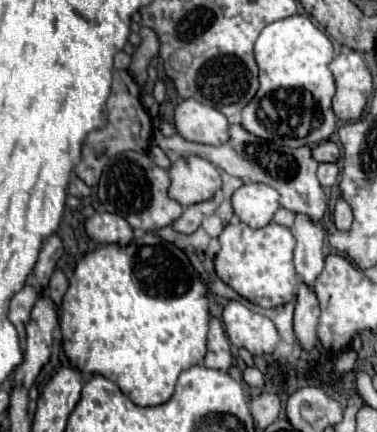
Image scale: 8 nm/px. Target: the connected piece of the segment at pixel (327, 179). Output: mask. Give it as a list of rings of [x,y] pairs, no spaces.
[[[323,162],[323,164],[319,164],[317,178],[319,178],[321,186],[335,186],[337,176],[339,176],[339,168],[337,168],[337,164],[331,164],[331,162]]]

